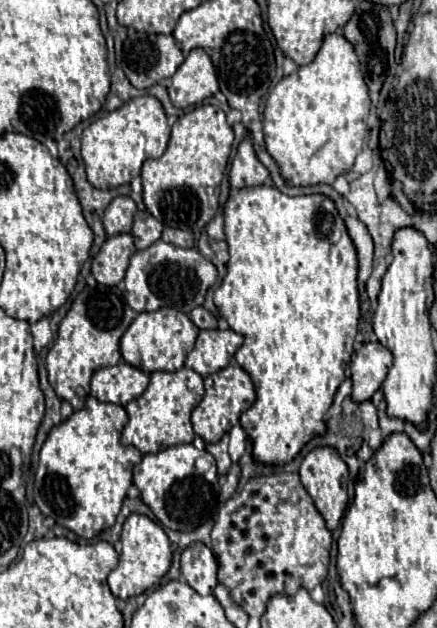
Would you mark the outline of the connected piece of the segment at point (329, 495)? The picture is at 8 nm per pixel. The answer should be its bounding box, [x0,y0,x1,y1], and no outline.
[300,447,348,531]

